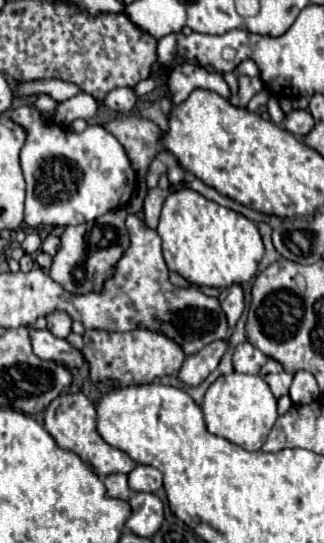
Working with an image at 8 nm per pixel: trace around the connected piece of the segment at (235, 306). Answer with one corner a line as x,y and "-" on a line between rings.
231,285
231,287
223,289
219,295
219,301
227,315
227,321
231,323
231,327
235,327
237,319
241,317
243,309
245,309
245,295
243,295
241,285

